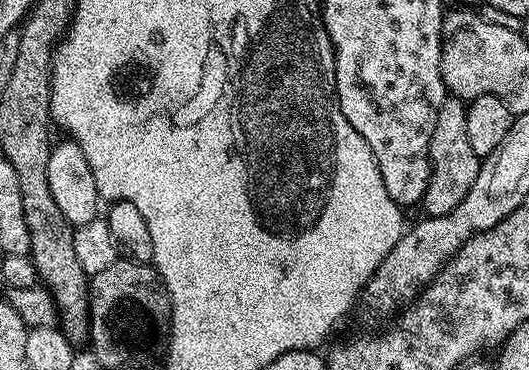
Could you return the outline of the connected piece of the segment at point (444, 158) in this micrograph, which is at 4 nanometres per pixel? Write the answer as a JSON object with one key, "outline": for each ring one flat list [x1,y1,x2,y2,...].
{"outline":[[448,97,440,105,440,113,436,113,436,129,432,129,430,142,430,180,424,193,420,207,427,216,450,215,464,197,468,197,468,189,476,181,476,173,480,156,468,142,467,104,457,97]]}

